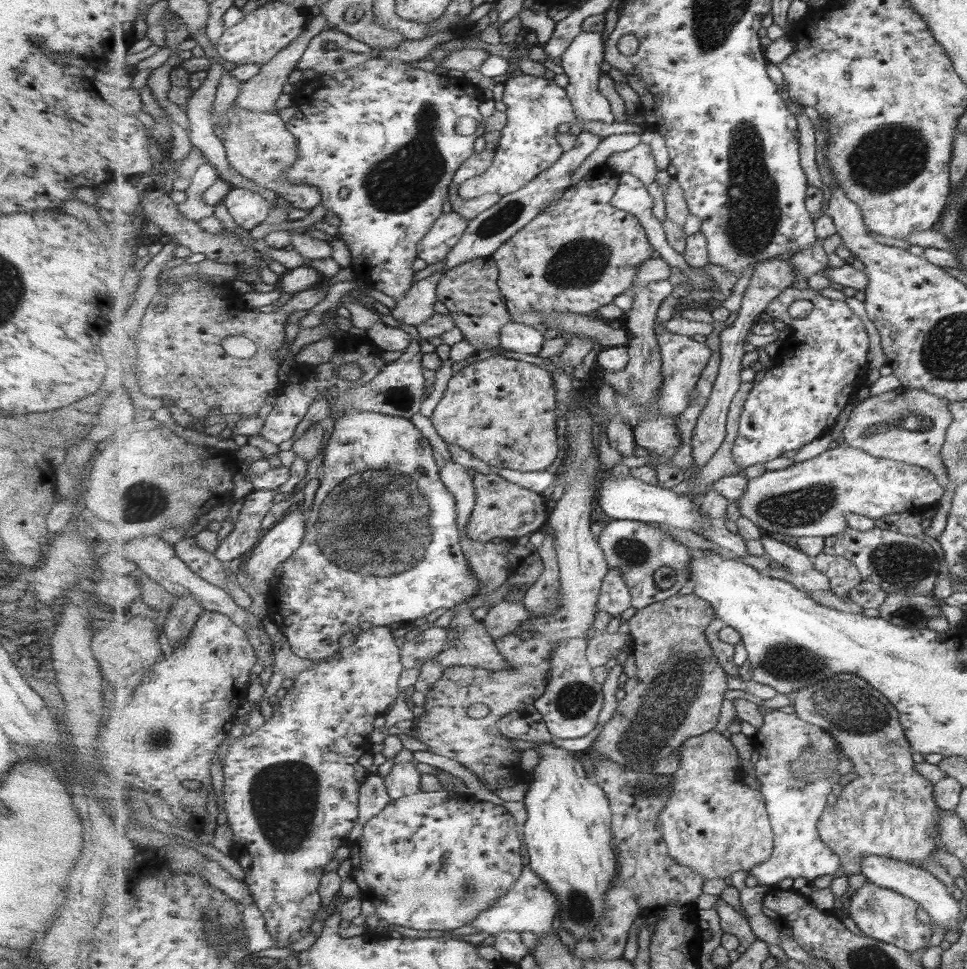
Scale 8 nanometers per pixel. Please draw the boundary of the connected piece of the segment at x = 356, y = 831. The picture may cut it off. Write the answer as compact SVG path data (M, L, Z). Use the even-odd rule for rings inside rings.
M371 775L366 783L363 783L360 791L358 823L351 831L350 839L359 838L363 834L365 825L393 801L394 799L389 796L384 778L378 775Z

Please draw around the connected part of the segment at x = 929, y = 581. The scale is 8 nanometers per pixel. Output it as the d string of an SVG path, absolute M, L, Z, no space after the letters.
M847 528L841 534L825 538L824 554L843 556L851 560L864 580L881 584L888 593L899 591L913 592L915 595L932 594L935 582L944 569L931 544L923 542L917 536L907 536L901 532L873 528L867 532Z

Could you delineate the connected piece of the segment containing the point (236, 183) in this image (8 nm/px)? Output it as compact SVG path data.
M212 63L212 66L208 70L208 78L206 82L201 86L201 88L197 89L192 93L192 95L186 100L186 114L189 117L191 128L190 128L190 139L192 140L192 144L194 147L199 148L208 159L208 163L213 164L219 170L219 174L221 174L221 178L225 179L229 184L232 184L233 187L244 188L245 190L250 190L253 192L258 192L262 194L264 197L267 197L272 202L272 209L274 209L274 204L277 204L277 194L256 182L253 182L251 179L243 176L240 172L233 169L233 166L230 164L226 152L226 148L224 146L224 142L220 139L220 136L216 133L216 128L214 127L214 122L212 121L212 108L213 104L215 104L215 94L217 94L217 88L219 88L219 82L221 82L221 76L228 72L221 66L219 63Z

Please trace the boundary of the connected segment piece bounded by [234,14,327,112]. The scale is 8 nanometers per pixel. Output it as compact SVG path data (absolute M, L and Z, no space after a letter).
M321 14L309 19L307 25L305 25L305 30L301 32L298 40L291 45L291 47L285 48L278 56L275 56L273 60L269 63L264 64L261 67L261 72L257 74L251 80L240 84L240 91L234 102L238 106L243 108L248 108L253 112L273 112L275 106L277 106L277 100L279 96L283 94L283 86L287 84L289 80L289 74L296 70L296 64L304 57L309 44L319 35L322 30L327 26L325 17Z

